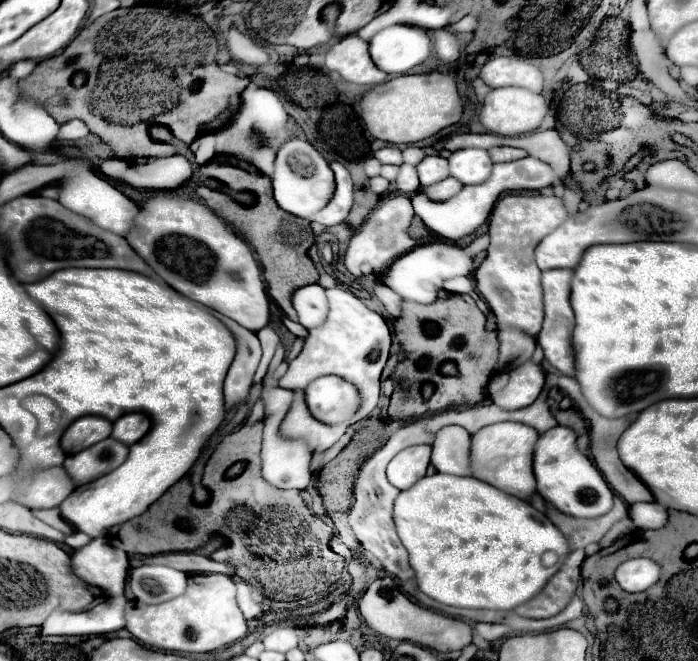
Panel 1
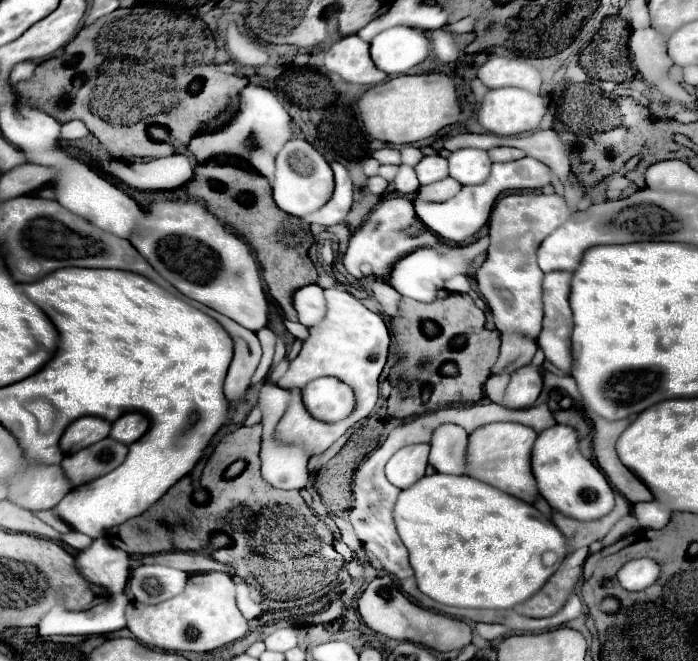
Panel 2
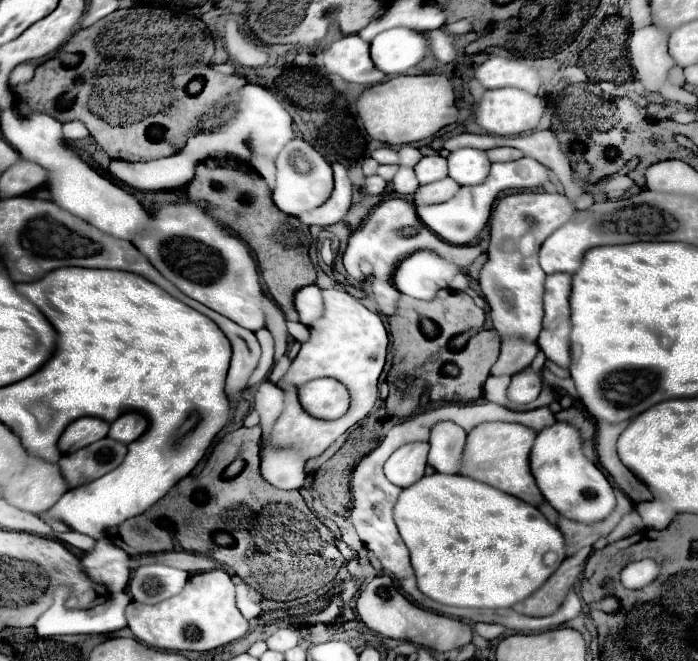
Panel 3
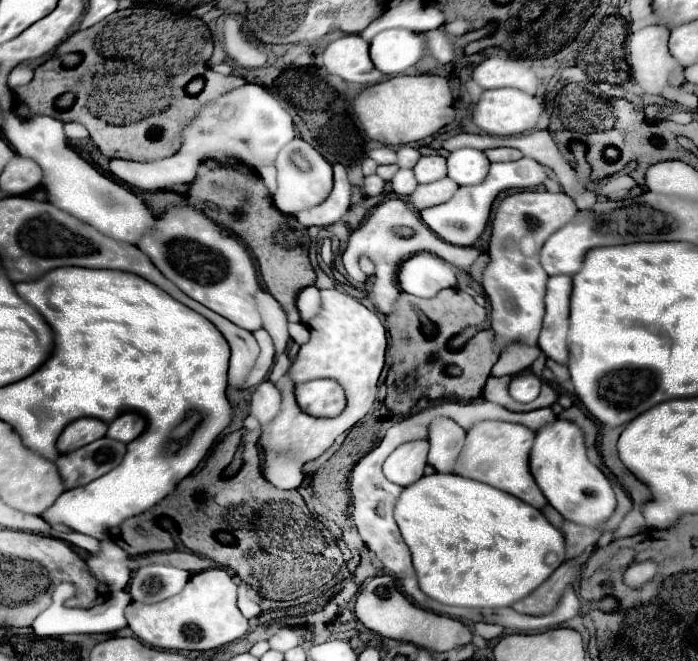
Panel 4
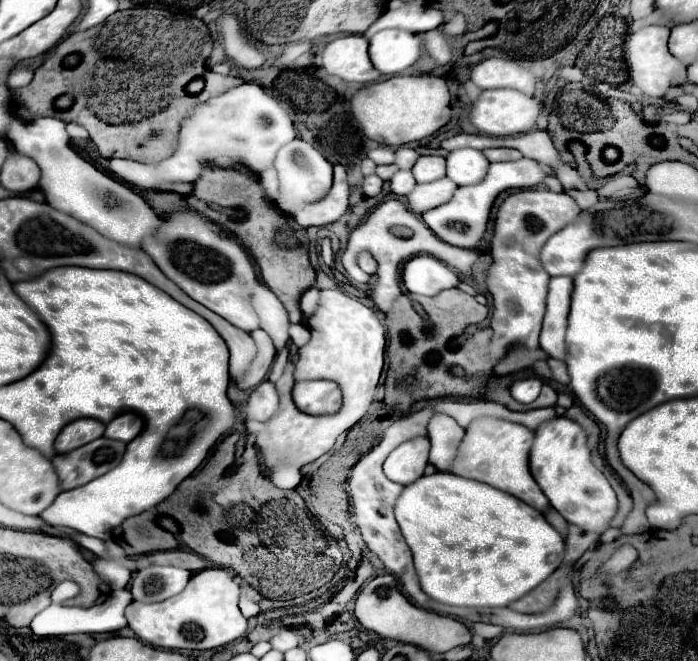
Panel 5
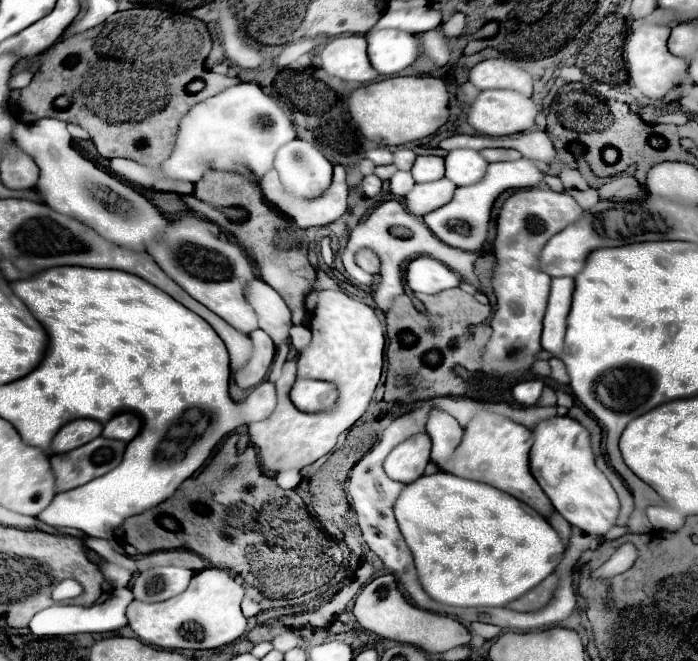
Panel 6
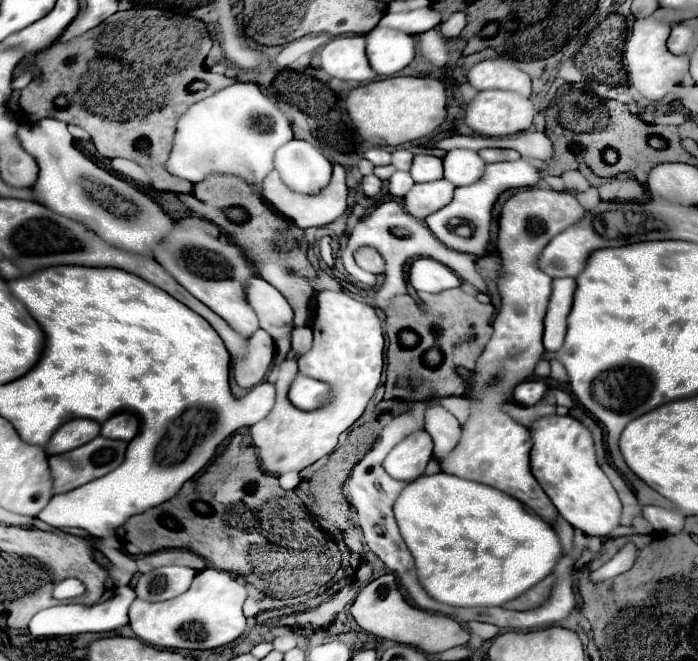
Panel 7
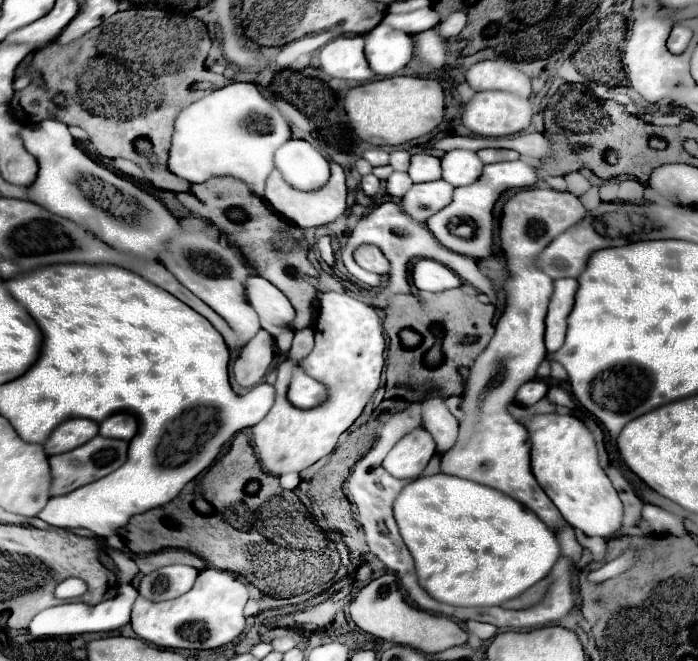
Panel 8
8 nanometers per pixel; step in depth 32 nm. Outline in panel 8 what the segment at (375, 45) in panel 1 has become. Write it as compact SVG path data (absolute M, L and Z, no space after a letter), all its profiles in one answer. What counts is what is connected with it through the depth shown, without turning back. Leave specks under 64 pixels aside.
M376 26L366 38L366 58L370 68L378 76L394 76L400 68L404 68L412 58L412 38L402 30L394 30L390 26Z

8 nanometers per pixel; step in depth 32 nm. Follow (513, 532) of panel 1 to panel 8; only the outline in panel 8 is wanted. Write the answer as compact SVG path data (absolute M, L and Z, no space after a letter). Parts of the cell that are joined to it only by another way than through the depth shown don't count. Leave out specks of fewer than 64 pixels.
M448 474L422 476L410 482L394 502L394 518L416 562L420 586L450 606L500 606L540 582L560 558L556 534L532 510L494 488Z

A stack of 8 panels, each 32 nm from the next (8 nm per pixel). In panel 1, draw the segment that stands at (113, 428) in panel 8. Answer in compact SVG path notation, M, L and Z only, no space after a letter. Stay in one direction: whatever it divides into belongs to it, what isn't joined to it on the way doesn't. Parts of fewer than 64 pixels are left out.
M132 412L132 414L124 414L122 418L118 418L114 422L114 430L112 430L112 438L132 446L136 444L136 440L140 440L150 428L150 420L146 414L140 412Z

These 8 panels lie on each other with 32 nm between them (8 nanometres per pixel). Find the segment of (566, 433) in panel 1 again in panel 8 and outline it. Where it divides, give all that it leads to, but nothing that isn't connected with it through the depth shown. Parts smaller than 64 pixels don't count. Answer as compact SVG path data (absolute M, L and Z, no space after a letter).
M570 414L532 416L526 428L532 440L532 474L562 518L586 536L612 538L622 522L622 502L598 464L592 432Z

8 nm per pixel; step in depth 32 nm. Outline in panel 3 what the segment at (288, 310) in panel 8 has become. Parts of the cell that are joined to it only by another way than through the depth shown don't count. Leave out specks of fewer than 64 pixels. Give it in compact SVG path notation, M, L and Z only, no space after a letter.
M264 298L264 314L266 314L266 328L272 332L272 336L276 336L276 356L274 360L278 362L280 356L284 356L286 352L286 318L280 312L280 308L276 306L276 302L272 298Z

